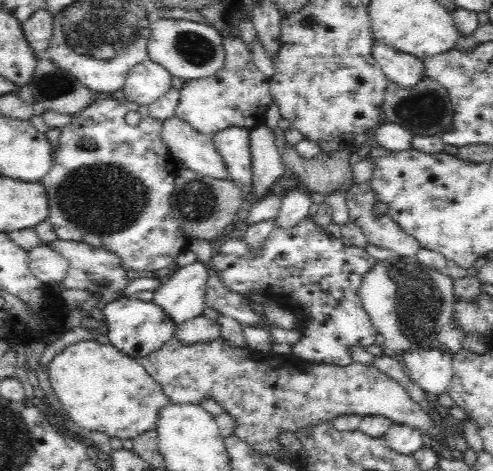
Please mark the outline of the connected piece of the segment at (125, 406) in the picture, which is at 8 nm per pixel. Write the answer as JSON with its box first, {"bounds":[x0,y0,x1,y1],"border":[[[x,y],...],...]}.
{"bounds":[46,339,171,440],"border":[[[102,339],[64,347],[46,366],[48,381],[76,429],[135,440],[155,428],[157,413],[171,402],[143,366]]]}

